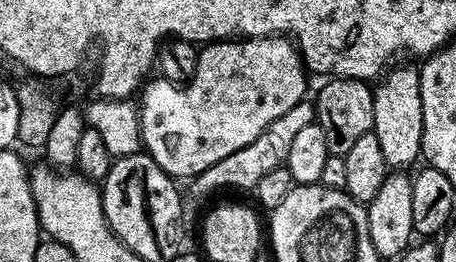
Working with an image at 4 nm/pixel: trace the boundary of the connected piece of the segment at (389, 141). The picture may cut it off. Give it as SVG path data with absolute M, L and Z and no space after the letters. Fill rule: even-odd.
M397 67L386 70L373 87L375 121L373 132L379 137L385 166L389 169L409 169L416 159L422 158L423 97L421 96L421 72L414 67ZM381 83L381 84L380 84Z

